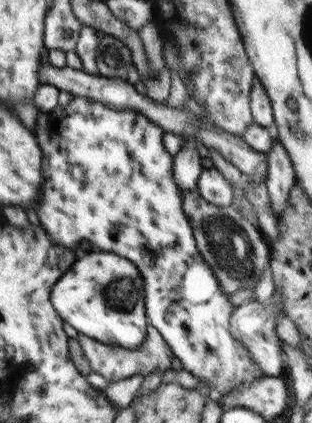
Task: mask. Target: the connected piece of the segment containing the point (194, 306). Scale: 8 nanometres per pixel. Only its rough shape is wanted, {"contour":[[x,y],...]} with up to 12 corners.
{"contour":[[75,95],[40,112],[36,217],[138,267],[146,318],[224,396],[230,332],[164,129]]}

